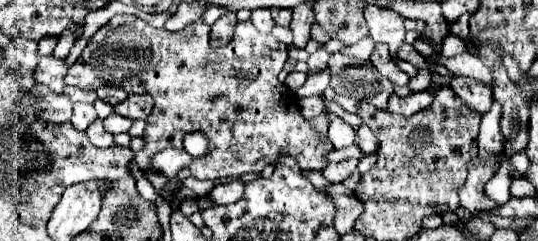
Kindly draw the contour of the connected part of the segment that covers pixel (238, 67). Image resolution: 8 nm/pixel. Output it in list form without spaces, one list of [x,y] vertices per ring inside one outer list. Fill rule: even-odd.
[[[202,20],[180,32],[182,38],[172,34],[168,46],[158,40],[158,30],[154,32],[156,44],[148,44],[148,68],[144,68],[144,62],[136,64],[136,60],[132,64],[142,68],[122,68],[120,56],[96,74],[96,86],[114,86],[156,98],[152,112],[156,114],[148,118],[144,130],[144,148],[134,156],[136,166],[156,192],[162,192],[162,186],[168,186],[170,178],[154,170],[152,156],[166,148],[182,148],[182,140],[190,132],[202,132],[210,142],[206,164],[188,166],[190,176],[198,180],[238,178],[246,172],[262,172],[280,154],[294,156],[306,172],[322,172],[326,168],[328,154],[334,150],[328,138],[328,114],[322,112],[318,120],[306,120],[292,92],[278,82],[278,72],[288,58],[286,44],[264,36],[252,22],[238,22],[234,38],[222,50],[210,46],[208,26]]]

